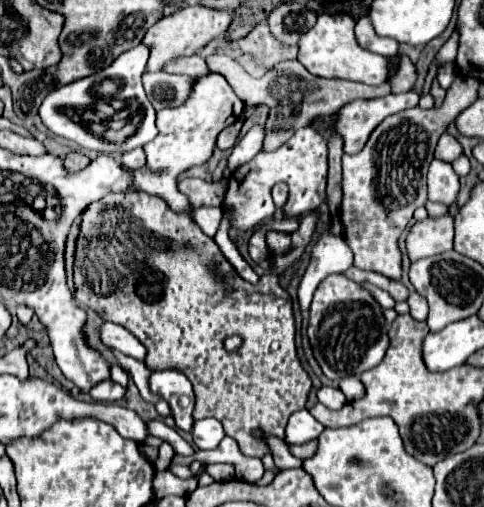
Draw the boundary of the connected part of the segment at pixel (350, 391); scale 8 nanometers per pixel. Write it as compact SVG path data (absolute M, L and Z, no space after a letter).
M346 376L346 378L340 380L340 390L344 392L344 396L348 400L356 400L356 398L362 398L364 384L360 382L358 376Z

